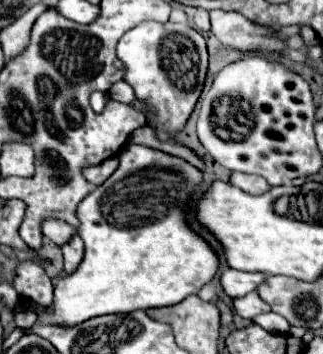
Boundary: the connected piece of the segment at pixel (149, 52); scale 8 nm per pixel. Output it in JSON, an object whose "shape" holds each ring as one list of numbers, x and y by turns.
{"shape":[[141,22,119,40,117,56,125,64,123,80,135,90,135,98,145,104,145,124,155,130,159,140,169,140,181,132,205,84,205,38,187,24]]}

